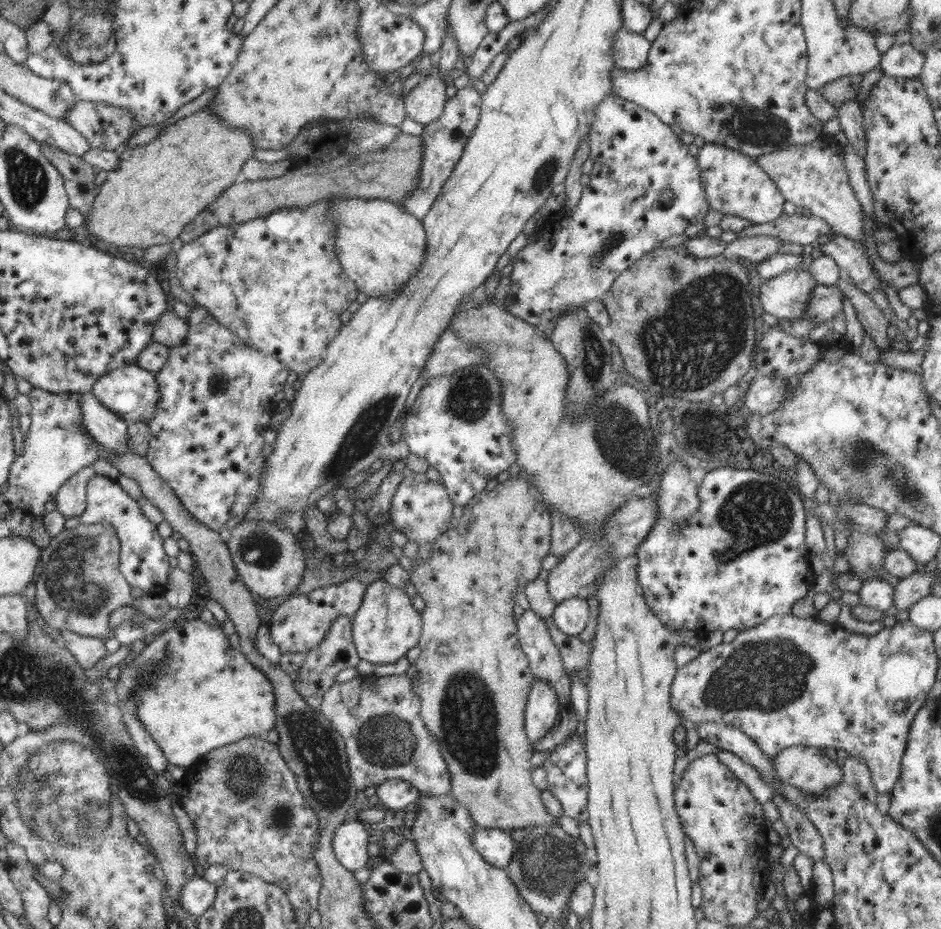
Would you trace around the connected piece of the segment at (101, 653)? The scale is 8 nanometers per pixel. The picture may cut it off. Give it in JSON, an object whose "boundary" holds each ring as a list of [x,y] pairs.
{"boundary":[[[60,630],[60,635],[62,635],[62,638],[59,640],[58,644],[67,648],[76,659],[78,665],[85,671],[95,668],[95,664],[108,654],[104,646],[106,642],[102,639],[80,636],[80,634],[75,634],[74,632],[70,632],[70,630]]]}

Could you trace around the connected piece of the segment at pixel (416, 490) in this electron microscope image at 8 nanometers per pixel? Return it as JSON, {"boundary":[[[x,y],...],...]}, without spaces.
{"boundary":[[[413,472],[403,478],[392,498],[391,523],[396,531],[406,535],[409,542],[432,544],[451,528],[453,506],[442,483],[428,479],[424,473]]]}

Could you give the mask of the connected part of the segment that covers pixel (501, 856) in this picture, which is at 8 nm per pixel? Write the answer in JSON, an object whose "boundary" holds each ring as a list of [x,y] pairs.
{"boundary":[[[475,825],[474,848],[480,856],[496,868],[506,869],[516,852],[515,841],[499,828],[484,828]]]}

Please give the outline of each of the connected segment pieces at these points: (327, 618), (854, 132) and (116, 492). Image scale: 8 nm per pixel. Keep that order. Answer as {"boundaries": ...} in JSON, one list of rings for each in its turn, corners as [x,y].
{"boundaries":[[[[346,577],[340,583],[323,586],[306,594],[288,596],[271,614],[272,624],[268,628],[272,641],[279,646],[282,654],[308,652],[322,643],[336,618],[349,617],[353,621],[369,584]]],[[[846,101],[836,109],[836,116],[840,121],[841,131],[844,132],[851,148],[856,154],[862,160],[866,160],[867,149],[863,107],[857,101]]],[[[95,474],[87,484],[87,504],[80,517],[66,520],[65,529],[76,529],[80,525],[106,522],[114,528],[120,539],[119,570],[131,588],[140,588],[143,592],[157,592],[163,589],[170,573],[170,557],[164,551],[163,539],[158,534],[158,526],[144,517],[136,500],[130,498],[113,479]]]]}

